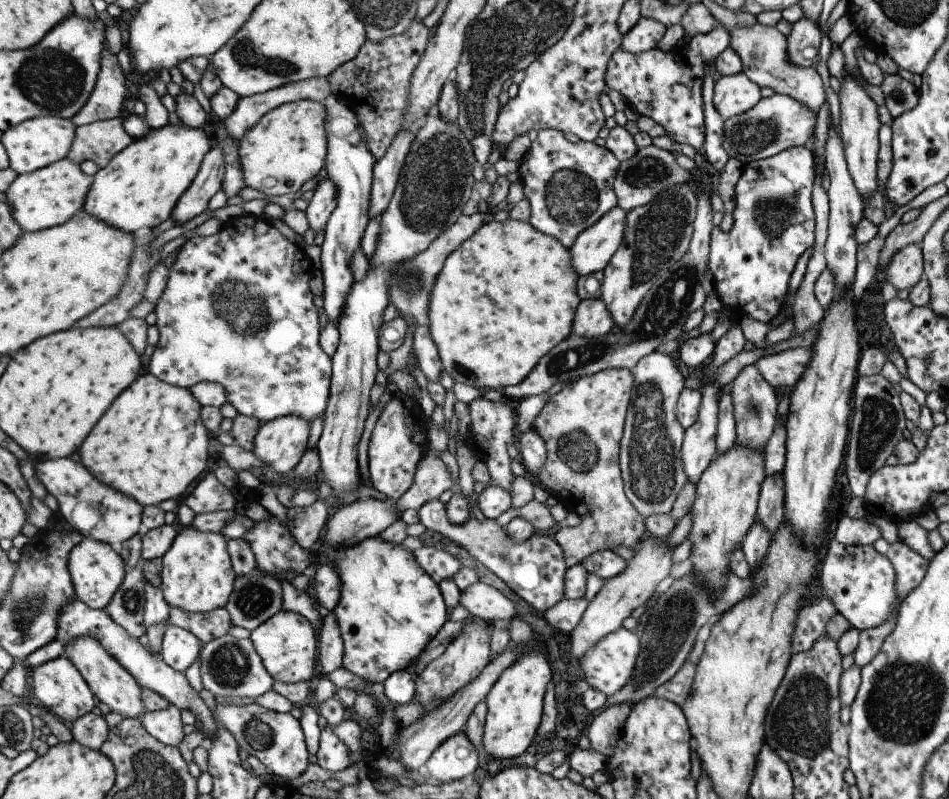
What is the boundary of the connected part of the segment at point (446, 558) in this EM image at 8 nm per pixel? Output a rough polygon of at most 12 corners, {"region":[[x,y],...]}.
{"region":[[421,546],[412,554],[437,584],[461,568],[453,555]]}

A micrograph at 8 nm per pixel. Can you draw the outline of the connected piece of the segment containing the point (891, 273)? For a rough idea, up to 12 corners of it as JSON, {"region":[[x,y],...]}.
{"region":[[908,244],[890,258],[885,284],[897,291],[920,279],[920,245]]}

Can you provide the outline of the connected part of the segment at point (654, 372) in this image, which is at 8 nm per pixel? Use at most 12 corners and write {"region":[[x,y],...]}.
{"region":[[668,354],[630,369],[618,464],[642,516],[669,515],[688,481]]}

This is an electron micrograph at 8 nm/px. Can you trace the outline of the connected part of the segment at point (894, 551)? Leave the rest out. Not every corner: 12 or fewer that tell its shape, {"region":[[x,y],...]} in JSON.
{"region":[[901,541],[872,545],[894,570],[902,601],[921,582],[928,561]]}

